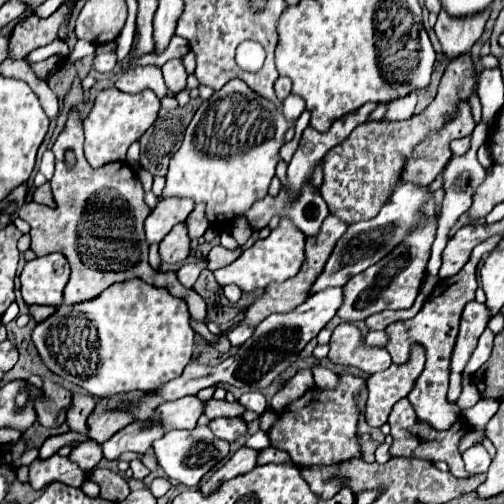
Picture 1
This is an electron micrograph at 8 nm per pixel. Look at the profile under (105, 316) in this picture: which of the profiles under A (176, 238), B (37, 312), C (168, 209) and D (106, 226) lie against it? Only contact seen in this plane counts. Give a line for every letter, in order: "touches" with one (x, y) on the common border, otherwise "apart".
A: apart
B: touches (48, 317)
C: apart
D: touches (140, 280)

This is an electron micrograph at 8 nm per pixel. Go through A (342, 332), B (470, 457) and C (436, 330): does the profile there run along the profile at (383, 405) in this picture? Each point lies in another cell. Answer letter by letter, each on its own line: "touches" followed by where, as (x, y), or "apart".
A: touches (381, 370)
B: apart
C: touches (422, 369)

